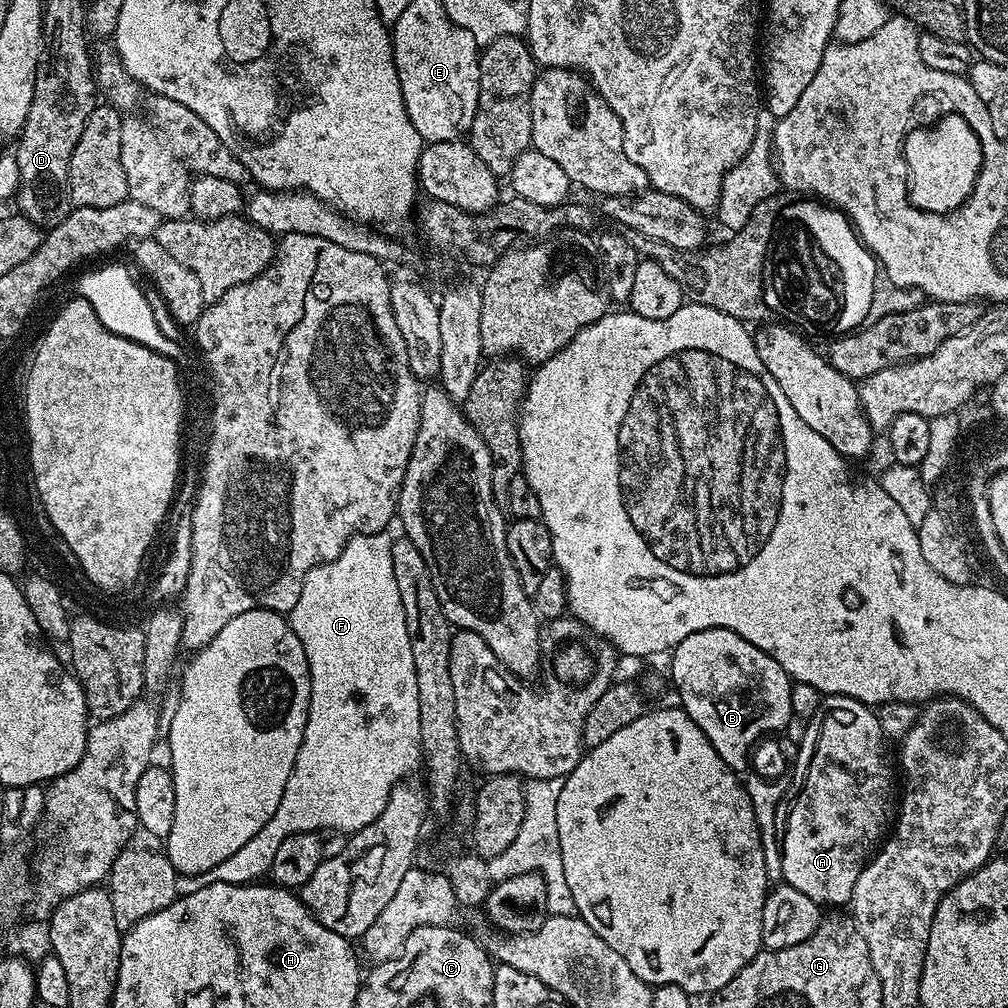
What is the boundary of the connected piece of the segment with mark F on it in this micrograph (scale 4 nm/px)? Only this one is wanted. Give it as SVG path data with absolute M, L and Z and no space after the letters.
M387 531L369 532L355 537L346 547L334 558L325 564L318 564L310 569L304 579L302 594L298 594L298 602L292 607L290 613L290 623L294 634L302 642L306 650L308 659L308 669L310 670L310 702L308 703L308 717L306 718L306 730L302 734L302 746L298 746L298 758L294 758L294 770L290 770L290 778L286 782L286 790L282 790L282 802L278 802L278 810L238 850L238 854L230 854L226 862L218 862L214 870L206 870L202 874L193 876L176 877L177 897L189 896L198 890L202 890L211 884L250 884L267 877L274 862L274 854L278 854L278 846L287 836L296 836L299 832L319 833L320 828L332 828L336 834L351 834L370 826L386 810L386 802L394 790L394 786L405 779L404 776L415 764L419 765L422 760L422 749L420 746L420 711L418 710L418 678L414 674L414 654L410 650L410 634L406 630L406 610L402 610L402 594L398 594L398 582L394 582L394 562L392 561L393 537L388 537Z

